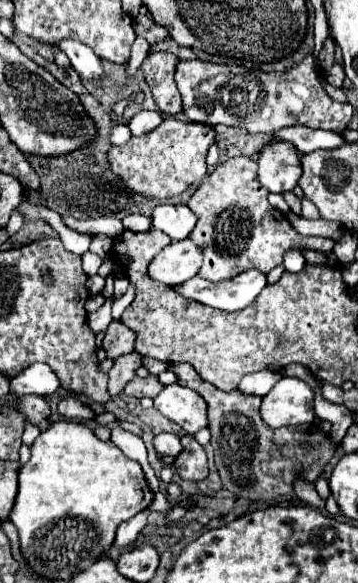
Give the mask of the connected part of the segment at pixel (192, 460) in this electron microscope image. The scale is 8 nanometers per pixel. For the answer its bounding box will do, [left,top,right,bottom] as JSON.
[175,435,207,481]

